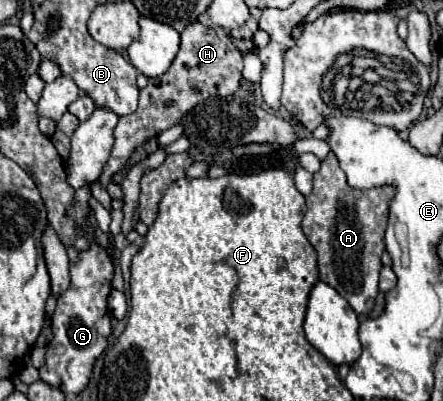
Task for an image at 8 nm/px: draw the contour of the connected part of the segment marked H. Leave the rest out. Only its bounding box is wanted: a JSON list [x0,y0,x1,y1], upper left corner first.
[99,23,243,187]

